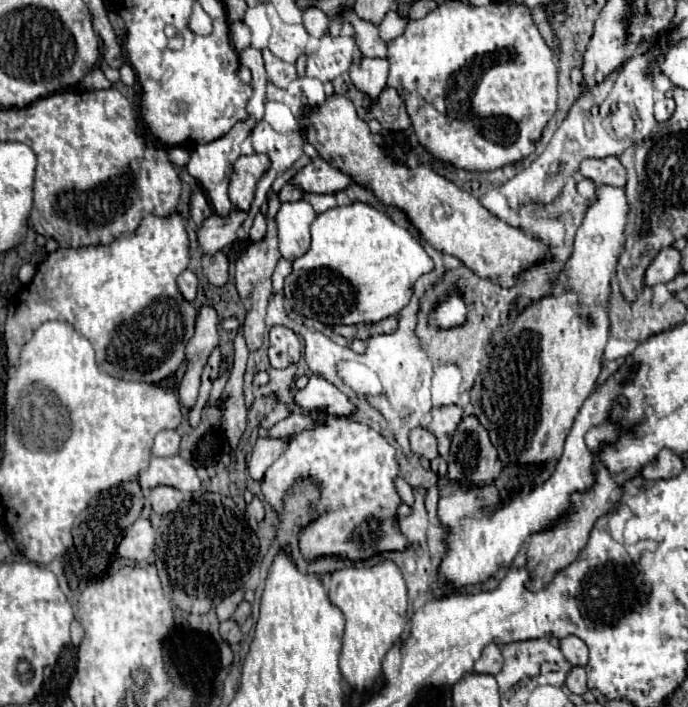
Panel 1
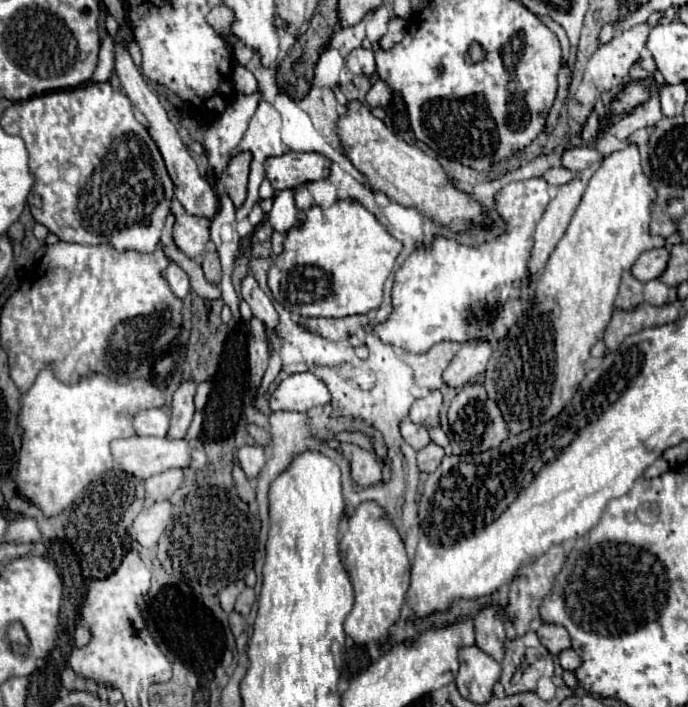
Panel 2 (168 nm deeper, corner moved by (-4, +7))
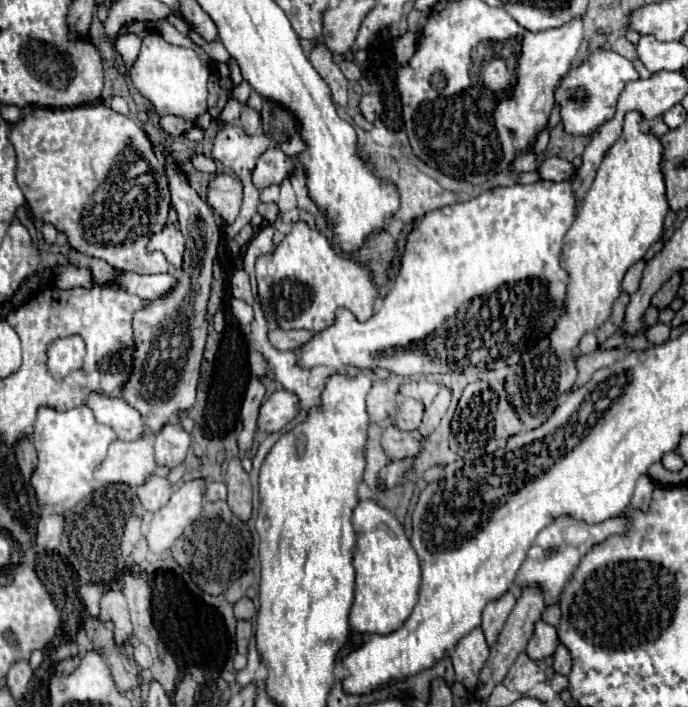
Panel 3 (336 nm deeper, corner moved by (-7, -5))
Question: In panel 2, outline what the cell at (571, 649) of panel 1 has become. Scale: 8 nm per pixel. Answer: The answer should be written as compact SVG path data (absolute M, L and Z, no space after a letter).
M541 624L537 630L537 636L551 654L559 654L561 650L571 646L567 630L563 626L557 626L557 624Z

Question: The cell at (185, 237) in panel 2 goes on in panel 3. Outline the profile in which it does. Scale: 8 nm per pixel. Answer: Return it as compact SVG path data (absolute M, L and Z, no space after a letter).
M170 224L166 226L162 232L154 234L150 238L150 244L148 244L148 250L162 250L168 258L168 262L180 270L182 268L182 256L184 256L184 236L180 232L180 226L178 224Z

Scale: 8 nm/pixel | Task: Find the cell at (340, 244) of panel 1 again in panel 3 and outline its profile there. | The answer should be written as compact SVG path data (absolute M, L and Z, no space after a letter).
M296 222L272 254L258 258L256 280L270 328L276 328L278 322L278 328L282 330L304 328L322 332L332 326L338 308L350 310L356 320L368 320L374 312L374 302L380 296L372 270L354 258L336 254L326 242L326 236L306 222Z

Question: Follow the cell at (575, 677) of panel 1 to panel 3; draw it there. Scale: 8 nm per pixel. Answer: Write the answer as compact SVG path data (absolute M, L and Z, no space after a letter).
M562 644L556 648L556 654L554 654L554 670L562 676L568 676L572 670L572 658L570 658L566 646L562 646Z

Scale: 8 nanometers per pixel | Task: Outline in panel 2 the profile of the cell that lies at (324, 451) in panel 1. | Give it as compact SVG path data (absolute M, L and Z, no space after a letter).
M329 440L329 444L343 450L345 458L351 462L353 480L357 480L357 484L373 484L373 482L381 480L381 466L371 452L355 446L355 444L345 444L345 442L337 442L337 440Z

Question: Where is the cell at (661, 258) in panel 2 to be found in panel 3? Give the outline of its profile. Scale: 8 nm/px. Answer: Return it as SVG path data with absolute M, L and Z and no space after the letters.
M640 260L636 262L624 276L624 282L622 282L622 290L632 294L636 292L636 288L640 288L640 280L642 280L642 274L644 274L644 268L646 268L646 260Z

